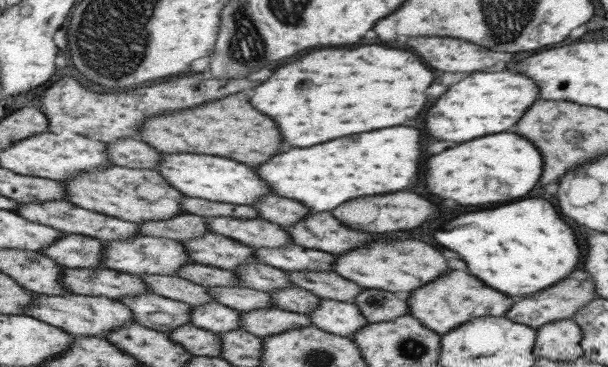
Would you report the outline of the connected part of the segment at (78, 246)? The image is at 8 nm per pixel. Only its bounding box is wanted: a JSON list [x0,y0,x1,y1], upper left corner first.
[39,233,103,268]

